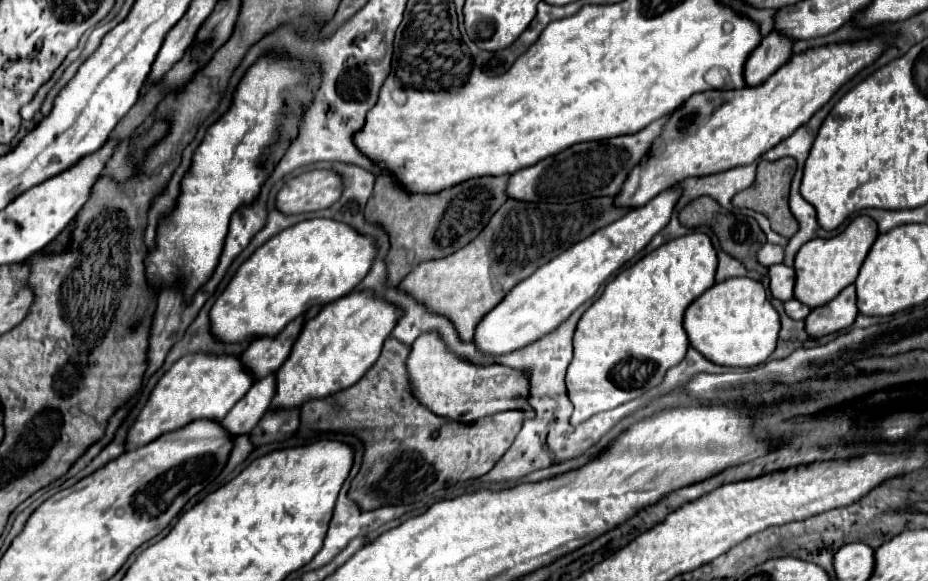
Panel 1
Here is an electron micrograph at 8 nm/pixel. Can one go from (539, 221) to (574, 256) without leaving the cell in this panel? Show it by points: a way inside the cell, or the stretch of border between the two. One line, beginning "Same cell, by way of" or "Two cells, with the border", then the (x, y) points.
Two cells, with the border (535, 273), (539, 267), (542, 267), (557, 255), (569, 249), (575, 243), (588, 239), (589, 235), (596, 233), (602, 228)

